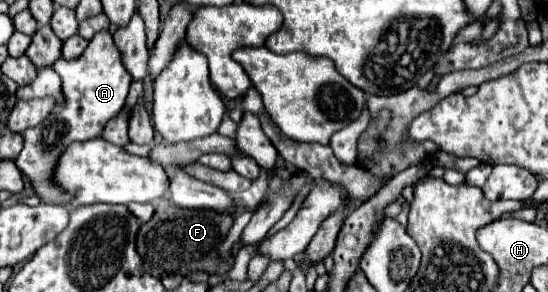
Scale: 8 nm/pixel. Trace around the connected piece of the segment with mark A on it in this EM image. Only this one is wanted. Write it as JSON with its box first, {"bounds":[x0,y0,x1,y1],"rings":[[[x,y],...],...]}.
{"bounds":[17,31,131,205],"rings":[[[101,31],[95,35],[85,53],[75,59],[59,59],[53,67],[63,81],[63,109],[61,113],[51,113],[37,127],[31,127],[23,133],[25,147],[17,157],[17,167],[31,181],[37,197],[45,203],[53,205],[71,205],[73,197],[63,191],[55,181],[55,167],[63,151],[79,139],[93,139],[103,133],[103,127],[109,119],[113,119],[125,105],[125,97],[131,85],[131,75],[119,61],[119,51],[113,43],[109,31]]]}

